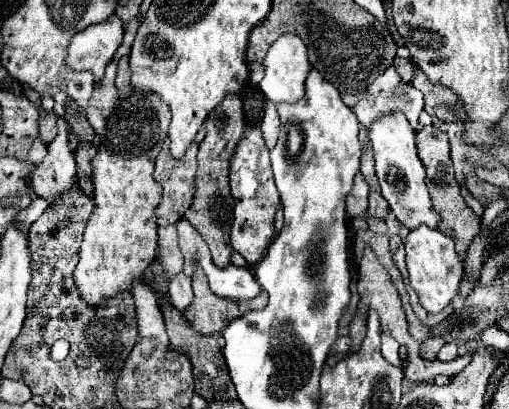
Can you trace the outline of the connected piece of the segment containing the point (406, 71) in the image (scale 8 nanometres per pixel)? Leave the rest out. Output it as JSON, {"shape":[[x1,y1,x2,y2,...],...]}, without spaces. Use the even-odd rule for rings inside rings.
{"shape":[[395,58,393,66,397,68,401,80,407,84,411,80,411,76,413,76,413,70,415,70,415,66,411,64,411,60,407,60,407,58]]}

